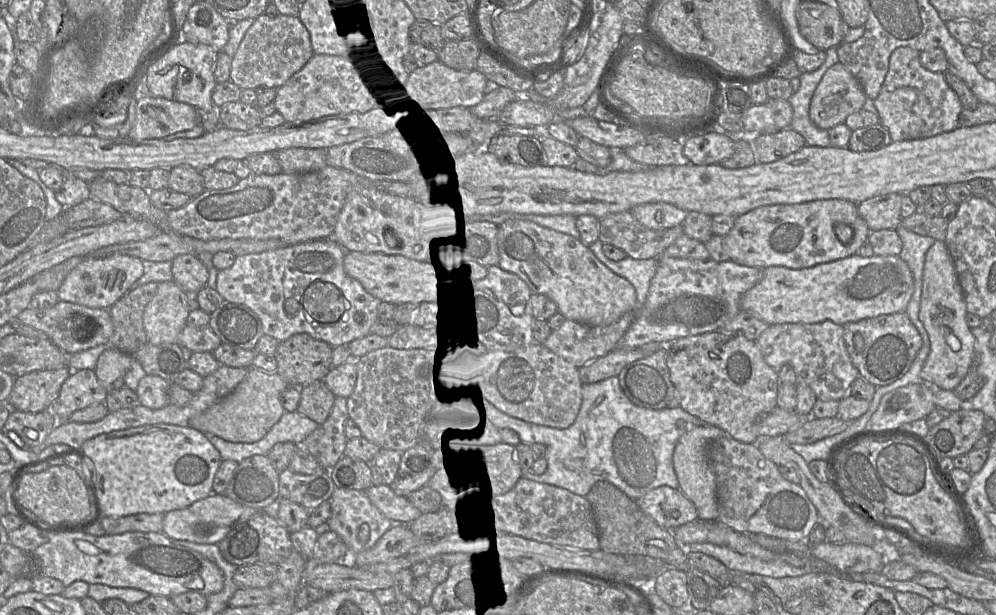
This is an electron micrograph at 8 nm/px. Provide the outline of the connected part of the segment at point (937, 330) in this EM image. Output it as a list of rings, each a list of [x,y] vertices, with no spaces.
[[[936,240],[925,256],[919,319],[925,327],[930,351],[921,369],[924,383],[953,390],[975,363],[975,337],[966,323],[966,302],[953,259],[944,241]]]

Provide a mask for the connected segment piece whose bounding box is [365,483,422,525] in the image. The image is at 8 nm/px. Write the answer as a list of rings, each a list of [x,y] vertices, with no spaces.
[[[387,484],[371,485],[365,490],[370,501],[387,517],[393,524],[401,523],[408,525],[419,516],[421,511],[417,509],[407,496],[397,495],[391,486]]]

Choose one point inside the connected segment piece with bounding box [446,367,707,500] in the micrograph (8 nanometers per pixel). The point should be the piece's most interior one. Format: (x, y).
(611, 439)

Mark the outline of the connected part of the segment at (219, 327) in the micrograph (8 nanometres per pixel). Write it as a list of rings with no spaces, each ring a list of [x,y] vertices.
[[[225,301],[210,314],[208,326],[222,343],[245,350],[254,350],[264,335],[259,317],[242,304]]]

